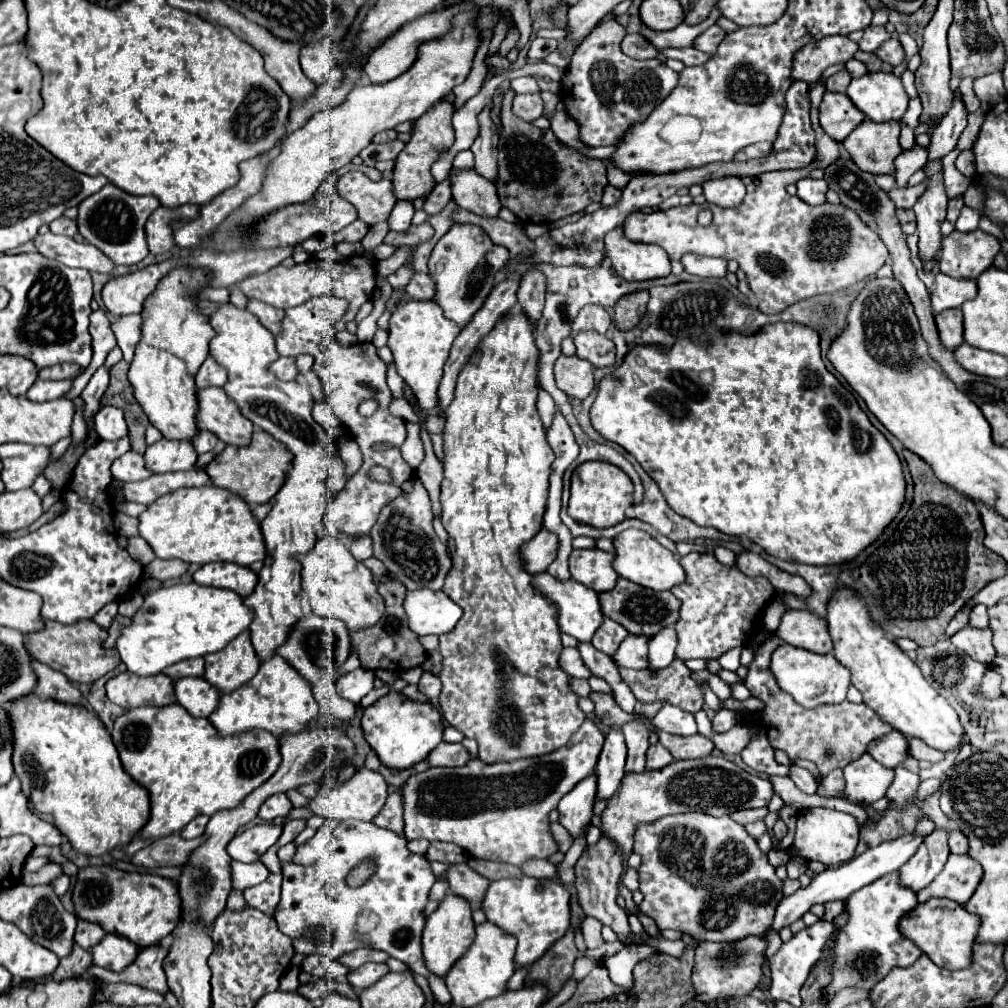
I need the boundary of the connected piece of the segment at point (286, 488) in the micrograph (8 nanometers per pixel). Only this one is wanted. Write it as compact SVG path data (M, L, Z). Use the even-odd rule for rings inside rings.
M228 302L210 316L210 324L216 332L216 336L210 340L210 356L228 370L228 382L224 384L226 394L236 402L244 418L288 446L286 450L294 456L286 472L286 482L274 498L272 510L260 522L268 556L264 560L264 568L258 574L254 592L244 600L244 604L254 610L254 620L248 628L252 634L252 644L260 660L266 660L274 654L276 646L286 640L292 622L302 618L302 566L298 556L314 548L324 524L324 512L334 498L332 490L328 488L328 474L332 470L332 440L328 432L322 430L322 426L310 416L314 404L310 388L298 382L278 380L276 374L270 372L270 364L278 360L280 354L276 350L274 336L264 330L260 322L256 322L254 314Z

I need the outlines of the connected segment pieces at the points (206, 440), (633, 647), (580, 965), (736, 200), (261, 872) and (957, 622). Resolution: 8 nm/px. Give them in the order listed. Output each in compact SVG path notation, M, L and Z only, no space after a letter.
M198 432L198 434L192 438L192 446L194 446L194 450L196 450L198 454L202 454L202 452L212 452L212 450L216 448L216 444L218 444L218 438L216 438L214 434L210 434L210 432Z
M630 634L620 644L620 648L612 658L616 666L622 666L622 668L634 668L634 670L648 668L648 638Z
M580 956L578 960L576 960L576 964L574 964L574 976L572 978L584 978L590 970L594 970L596 966L598 966L600 962L596 962L596 960L590 960L590 958L586 958L586 956Z
M736 176L708 180L702 186L704 186L706 200L720 208L736 208L742 204L742 200L746 196L746 188L744 188L742 180Z
M232 860L230 868L232 868L232 886L236 890L246 890L246 888L256 886L268 878L268 870L262 862L244 864L244 862Z
M967 604L957 612L955 617L951 620L950 624L946 628L945 631L946 636L950 638L956 632L967 626L971 609L972 606Z

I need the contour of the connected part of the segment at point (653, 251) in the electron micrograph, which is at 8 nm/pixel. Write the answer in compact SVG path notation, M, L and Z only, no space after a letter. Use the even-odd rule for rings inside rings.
M620 228L608 232L606 254L612 268L628 282L642 282L670 276L670 258L660 246L636 246L628 242Z

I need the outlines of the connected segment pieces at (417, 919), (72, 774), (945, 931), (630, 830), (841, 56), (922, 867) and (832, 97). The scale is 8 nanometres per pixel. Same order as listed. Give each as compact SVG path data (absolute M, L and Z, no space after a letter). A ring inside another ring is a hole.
M356 820L340 822L334 828L328 850L318 858L318 862L314 866L306 868L306 866L298 866L294 862L282 864L282 876L284 876L284 880L282 880L282 900L280 900L280 906L276 908L274 920L278 922L280 932L292 938L292 944L294 944L296 952L322 954L322 956L328 956L332 960L338 960L342 954L348 954L348 952L352 952L360 946L374 948L374 950L384 950L392 958L402 960L408 966L410 972L426 976L438 1004L442 1004L442 1006L452 1004L445 979L434 976L424 966L422 946L420 946L422 928L424 928L424 906L428 904L428 892L430 892L432 884L436 882L436 876L430 868L430 860L424 854L408 852L406 840L402 836L398 836L392 830L380 828L372 822L356 822ZM368 856L376 858L376 864L378 864L374 876L360 888L348 888L346 882L344 882L346 874L350 872L352 866L356 866L358 862L362 862ZM328 926L332 928L332 940L330 942L316 942L316 940L310 938L312 930L322 930L322 928L328 928Z
M34 694L12 702L10 714L14 726L14 774L22 780L22 792L26 794L28 790L28 800L36 816L56 826L62 836L70 840L72 848L86 856L102 856L128 846L148 822L150 796L146 788L138 786L138 782L126 774L100 718L88 708L40 700Z
M932 898L920 904L920 914L906 914L902 918L900 934L912 940L936 966L960 970L970 962L978 922L980 918L976 918L976 914L968 914L956 902L944 898Z
M706 756L700 760L674 760L662 770L644 770L644 774L626 774L622 778L620 790L608 800L608 808L602 812L602 832L606 836L612 836L622 848L624 854L628 856L632 852L634 844L634 832L640 824L652 824L656 818L664 818L670 814L684 814L684 812L704 812L710 816L724 816L724 814L734 814L736 810L742 808L762 808L770 802L774 790L772 784L766 778L752 776L744 770L740 770L734 762L726 760L724 756Z
M826 36L818 44L806 44L794 54L792 80L812 84L828 66L848 62L858 50L858 44L848 36Z
M936 828L924 838L916 854L900 868L900 882L904 882L904 886L912 888L914 892L922 890L936 874L942 872L948 854L948 830Z
M824 92L820 102L820 126L828 136L842 142L862 120L864 114L850 102L846 94Z

